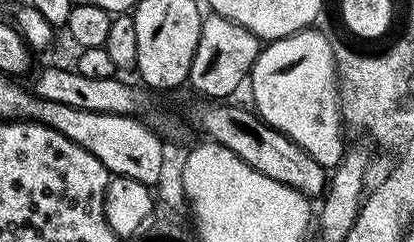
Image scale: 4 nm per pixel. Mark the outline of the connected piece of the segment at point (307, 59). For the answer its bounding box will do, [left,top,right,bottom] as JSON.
[249,28,344,168]

